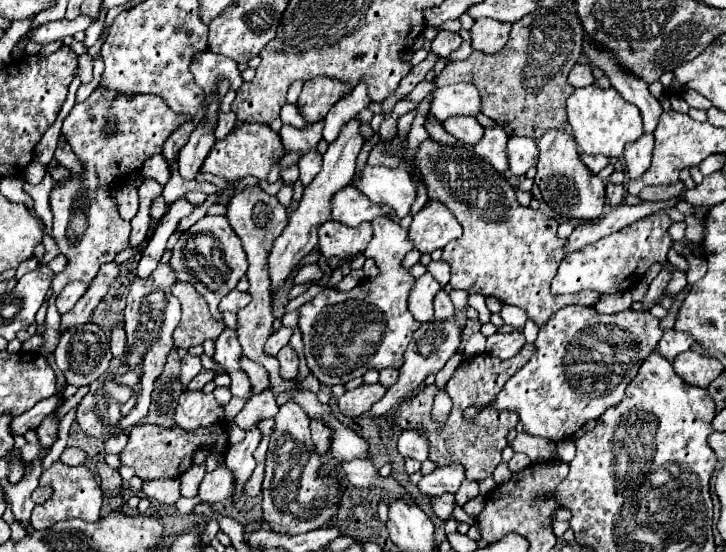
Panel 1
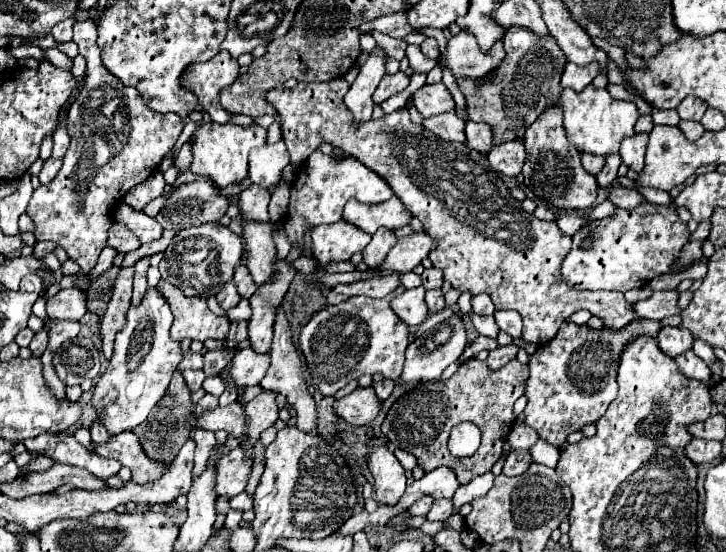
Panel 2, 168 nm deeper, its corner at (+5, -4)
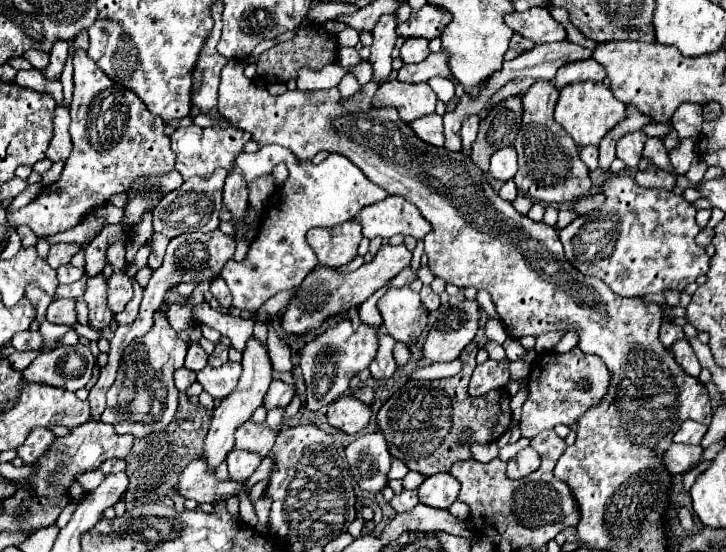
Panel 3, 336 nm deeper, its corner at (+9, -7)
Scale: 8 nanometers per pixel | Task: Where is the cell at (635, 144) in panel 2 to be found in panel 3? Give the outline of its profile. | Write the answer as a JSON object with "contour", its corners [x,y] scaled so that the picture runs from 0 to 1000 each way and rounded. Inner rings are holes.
{"contour":[[[872,237],[872,241],[858,245],[850,255],[850,284],[855,292],[861,292],[864,303],[875,303],[880,295],[880,288],[883,288],[888,255],[891,255],[891,245],[886,237]]]}

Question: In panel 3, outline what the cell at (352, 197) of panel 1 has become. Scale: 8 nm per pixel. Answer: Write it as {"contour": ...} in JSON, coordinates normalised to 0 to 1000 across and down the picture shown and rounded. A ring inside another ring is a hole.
{"contour":[[[536,353],[525,368],[503,375],[494,393],[500,408],[500,426],[514,429],[541,429],[566,426],[583,433],[594,418],[594,404],[577,386],[577,379],[550,353]]]}

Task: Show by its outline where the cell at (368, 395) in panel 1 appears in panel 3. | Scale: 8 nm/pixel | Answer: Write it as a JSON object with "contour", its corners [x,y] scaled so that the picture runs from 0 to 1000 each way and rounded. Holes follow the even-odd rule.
{"contour":[[[472,716],[450,737],[450,763],[453,770],[470,777],[478,788],[489,788],[500,781],[508,766],[511,741],[503,730],[494,730],[483,716]]]}

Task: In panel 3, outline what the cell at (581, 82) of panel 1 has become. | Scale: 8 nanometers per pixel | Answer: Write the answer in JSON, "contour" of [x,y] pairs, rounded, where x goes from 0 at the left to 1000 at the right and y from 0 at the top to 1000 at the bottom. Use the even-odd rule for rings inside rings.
{"contour":[[[803,107],[798,114],[781,114],[781,121],[773,121],[764,136],[764,154],[773,161],[792,147],[831,147],[833,139],[833,125],[820,107]]]}

